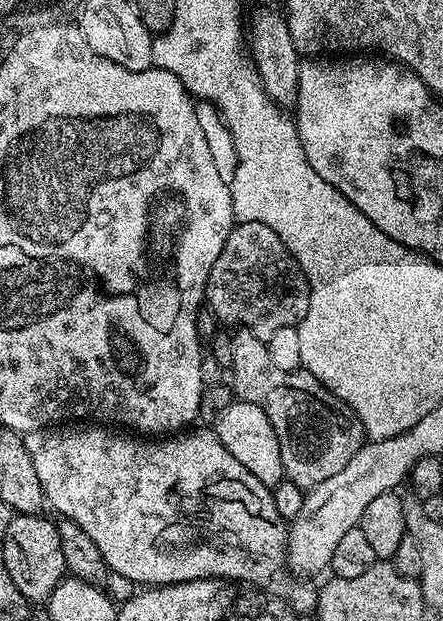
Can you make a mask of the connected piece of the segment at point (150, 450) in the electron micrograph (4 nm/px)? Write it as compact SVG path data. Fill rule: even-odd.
M52 425L36 431L28 431L23 435L25 449L33 457L33 465L37 469L37 477L41 481L44 500L51 503L60 512L62 518L72 519L89 537L97 549L101 549L101 557L114 574L129 577L136 585L166 585L169 583L188 583L194 579L244 579L244 584L254 585L259 589L267 589L270 583L279 583L283 579L283 571L287 567L287 533L288 520L277 513L277 505L273 505L272 488L265 486L221 441L215 436L214 430L188 430L186 433L175 433L170 437L140 437L135 433L120 433L107 425Z

